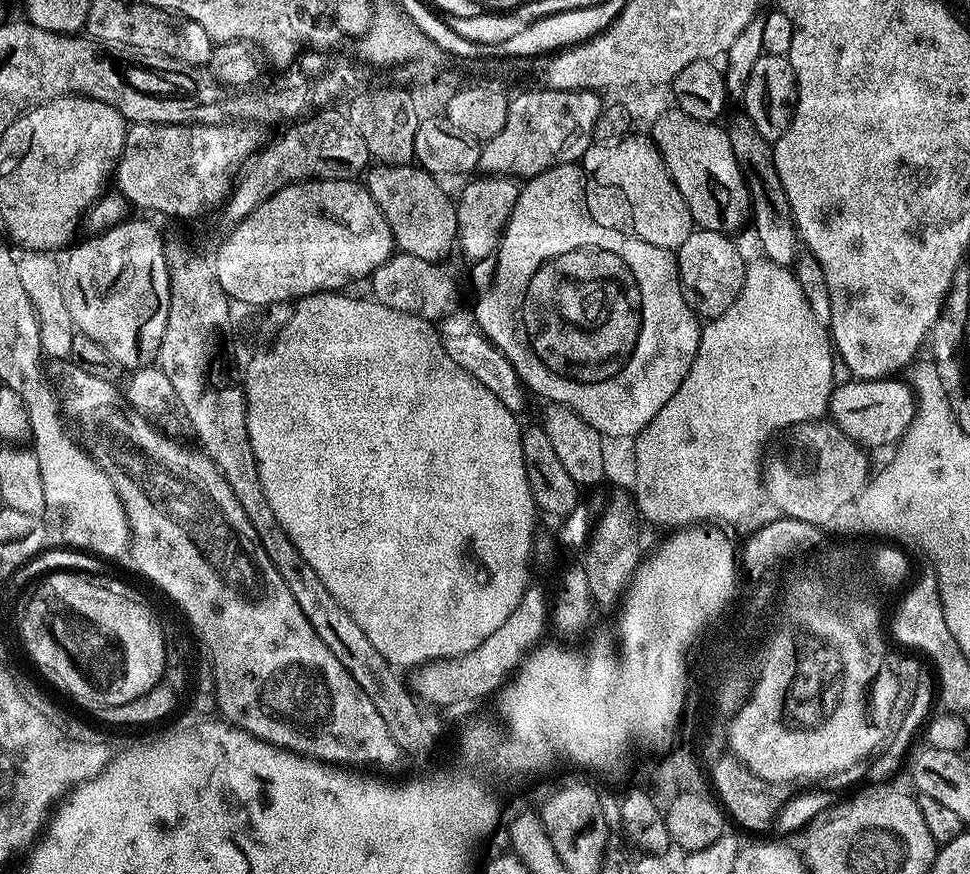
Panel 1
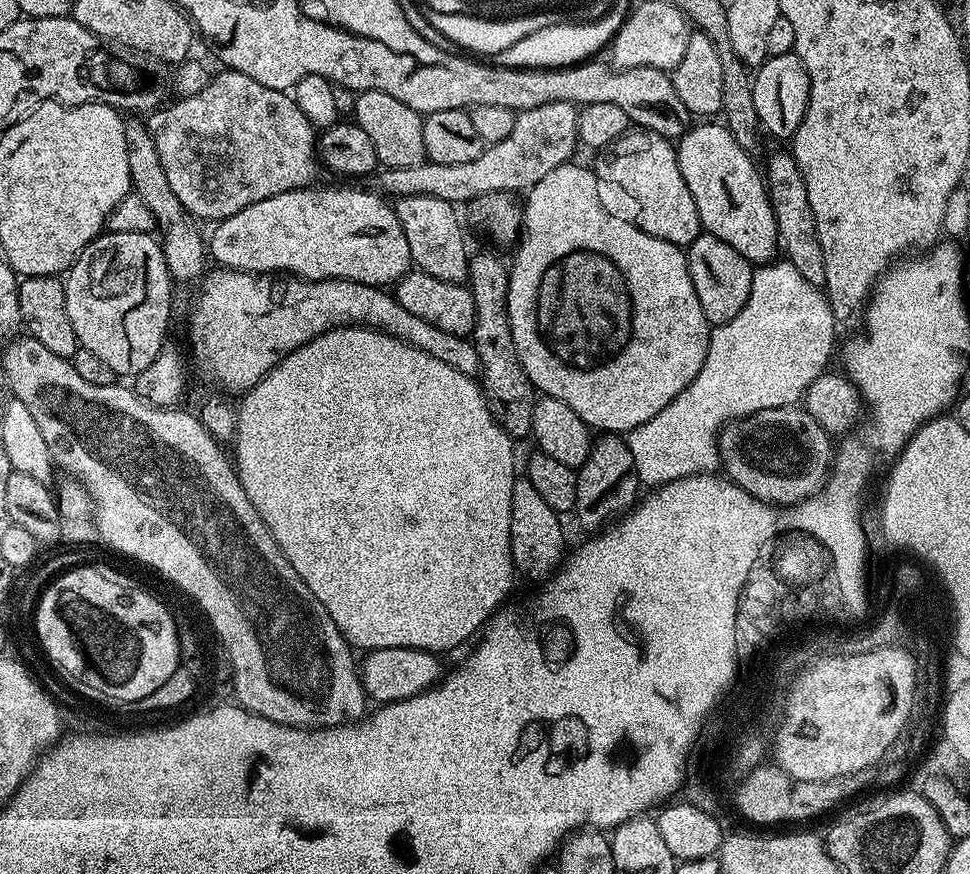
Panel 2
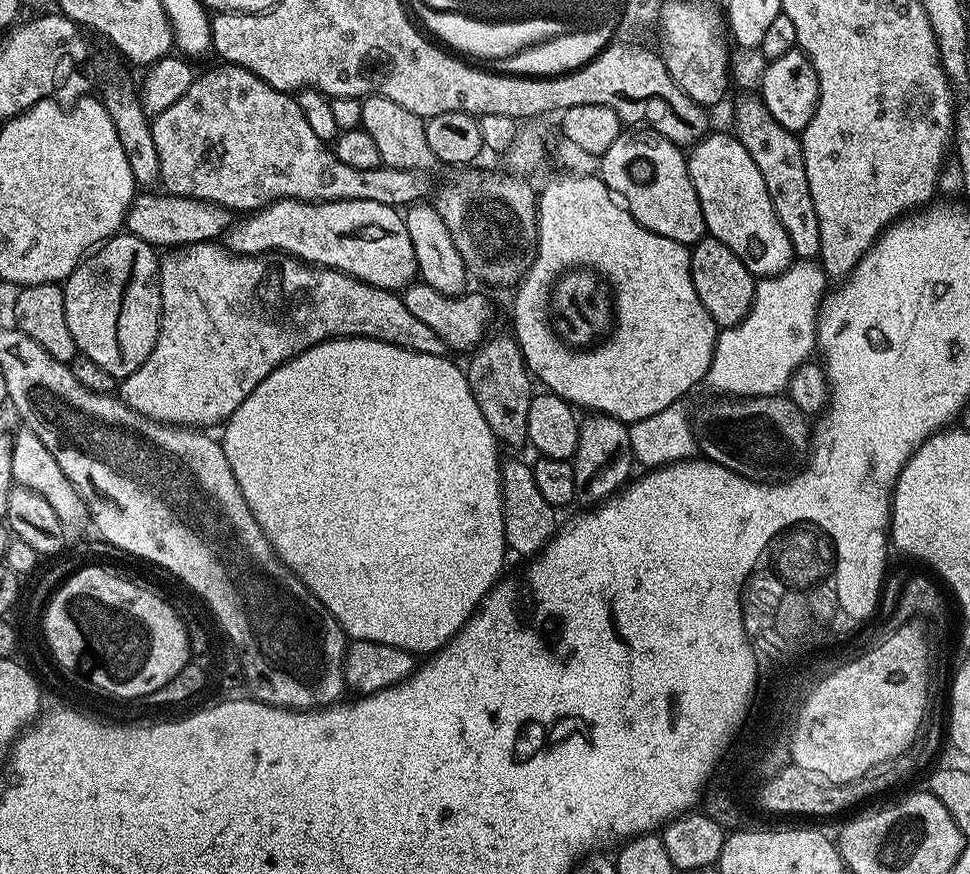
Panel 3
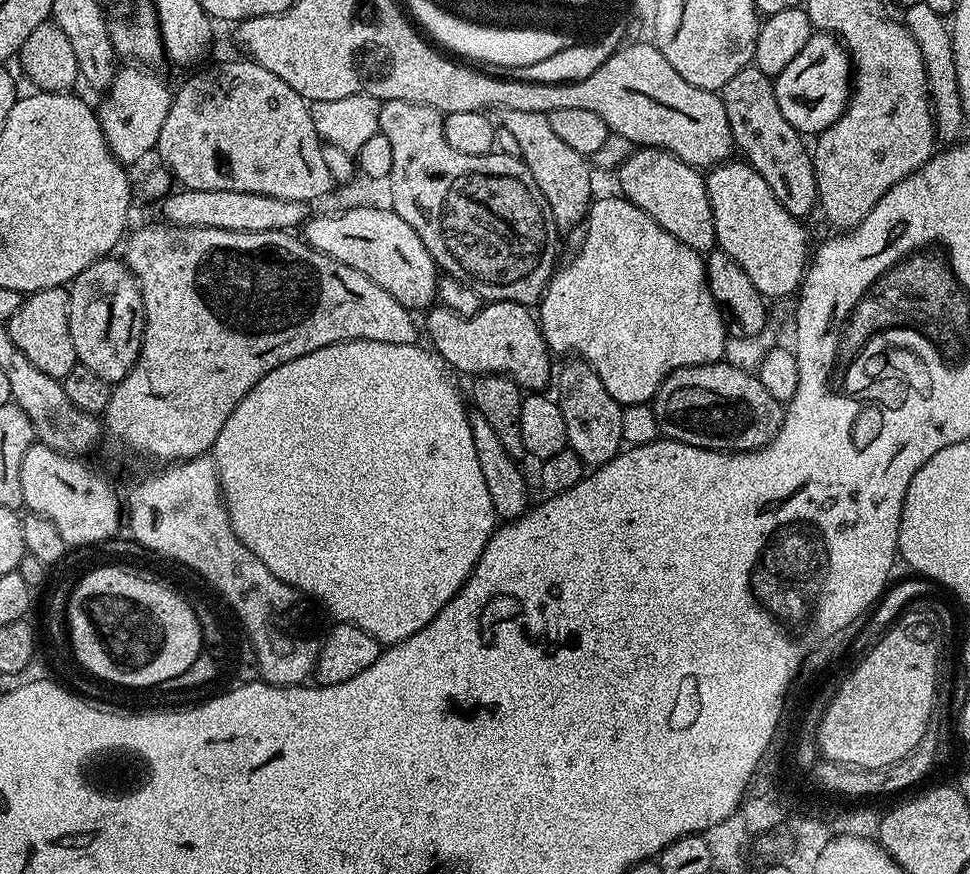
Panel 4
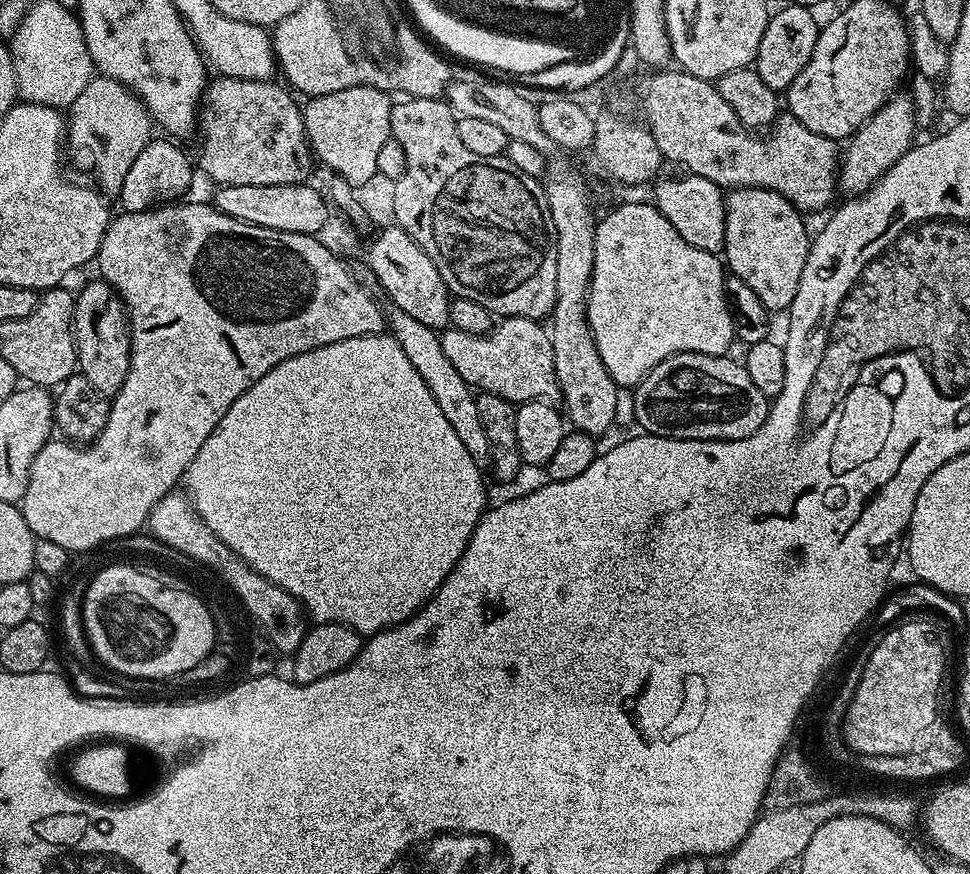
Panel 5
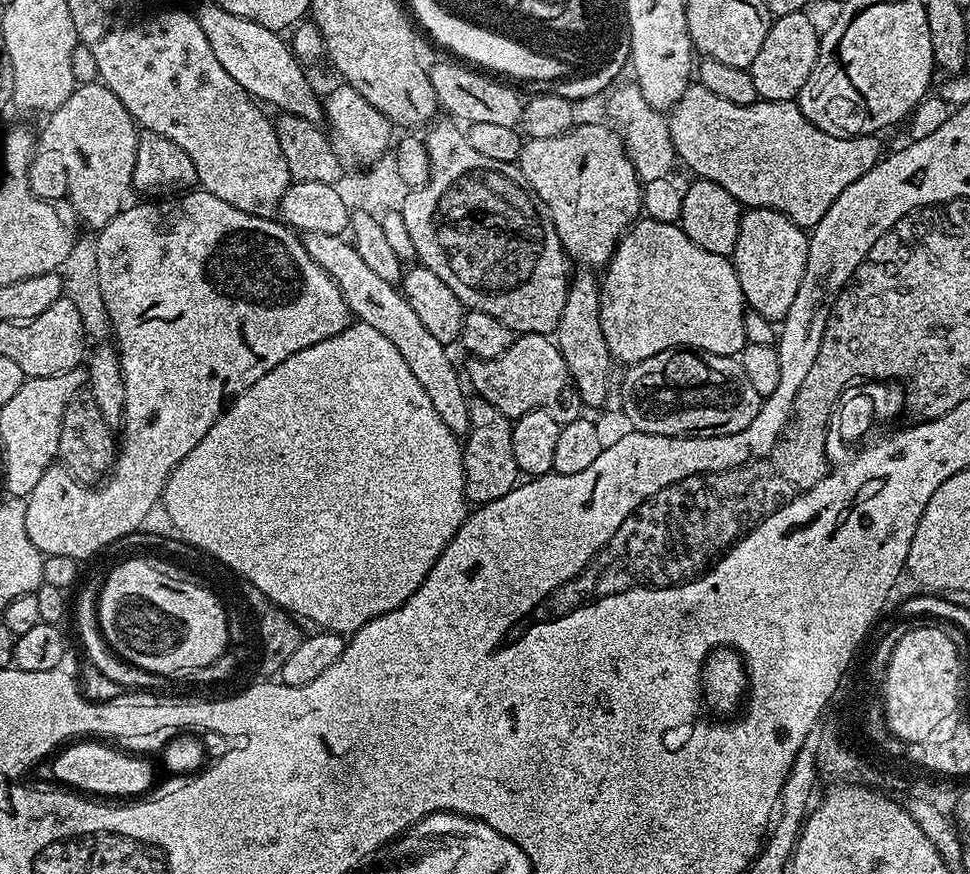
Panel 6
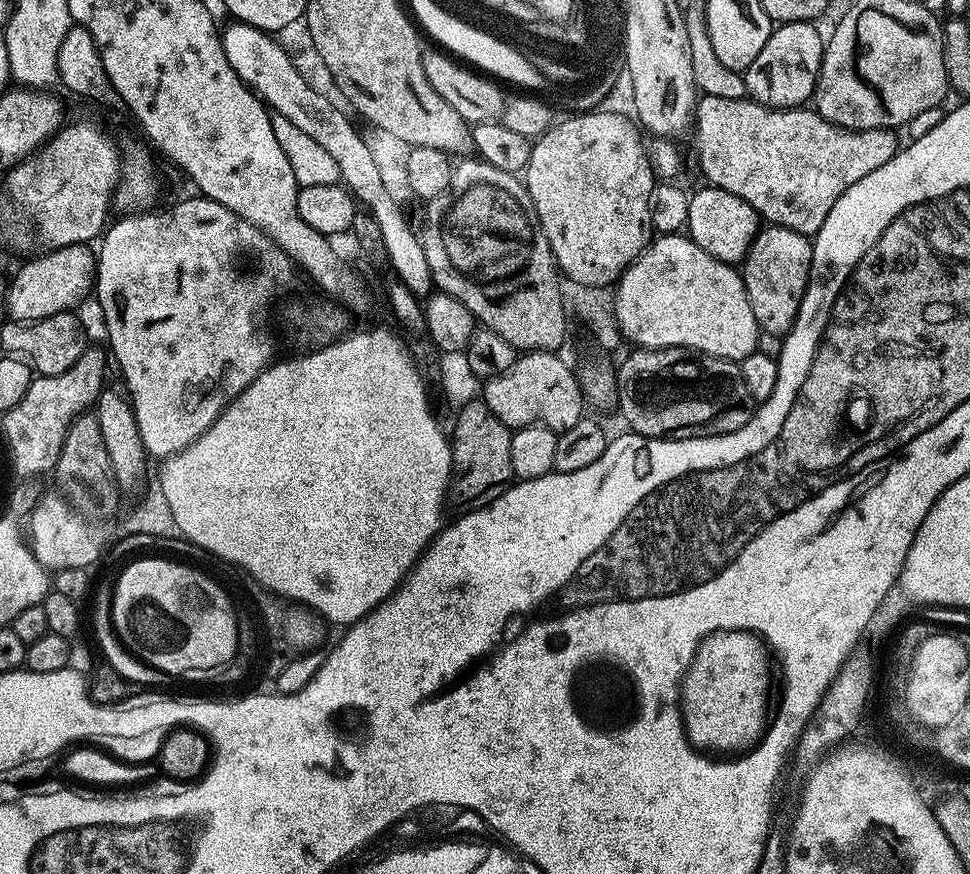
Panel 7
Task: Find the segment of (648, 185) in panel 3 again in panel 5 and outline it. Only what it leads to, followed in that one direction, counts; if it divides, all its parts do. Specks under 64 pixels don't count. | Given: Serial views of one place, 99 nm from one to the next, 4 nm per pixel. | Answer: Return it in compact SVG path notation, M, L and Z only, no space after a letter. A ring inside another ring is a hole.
M683 174L677 180L664 180L654 188L654 203L659 212L698 250L717 254L723 253L726 238L726 214L724 213L725 193L710 178Z

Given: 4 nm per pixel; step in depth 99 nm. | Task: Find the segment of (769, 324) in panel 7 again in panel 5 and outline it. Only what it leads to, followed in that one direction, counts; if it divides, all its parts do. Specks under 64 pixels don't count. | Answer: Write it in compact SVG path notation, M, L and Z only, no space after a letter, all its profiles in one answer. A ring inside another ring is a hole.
M733 188L724 197L724 213L726 214L726 238L724 239L723 259L726 261L726 268L731 275L742 278L742 282L746 282L746 286L750 286L750 290L754 290L754 294L758 294L762 306L766 306L769 313L780 314L787 313L788 307L794 302L794 294L798 294L798 282L802 282L802 270L806 266L806 258L808 257L808 245L810 243L810 231L804 225L805 217L799 210L792 205L786 198L782 198L782 194L778 194L769 188Z

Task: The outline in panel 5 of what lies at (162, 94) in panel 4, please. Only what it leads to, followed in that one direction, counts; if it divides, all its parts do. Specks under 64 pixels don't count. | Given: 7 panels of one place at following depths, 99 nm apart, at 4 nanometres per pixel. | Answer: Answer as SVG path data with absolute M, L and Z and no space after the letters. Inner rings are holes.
M93 75L82 94L66 109L67 159L72 159L82 171L93 172L95 183L104 194L120 193L130 166L153 136L152 115L144 103L109 76Z

